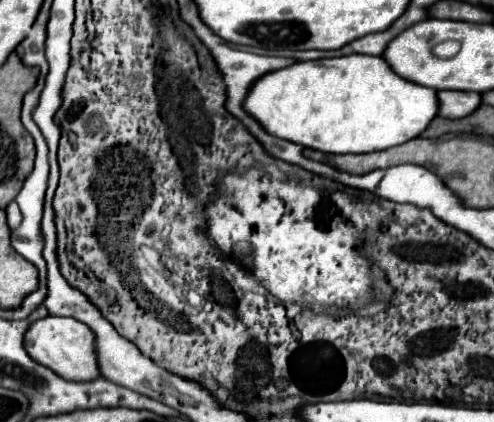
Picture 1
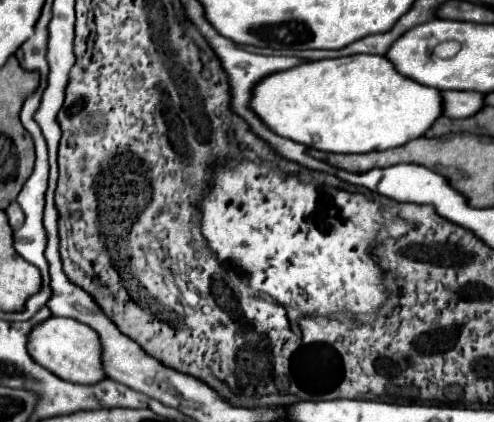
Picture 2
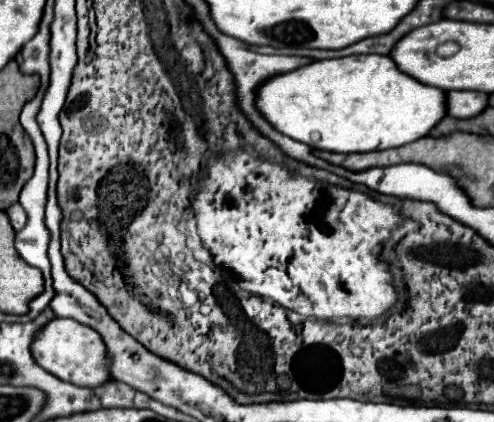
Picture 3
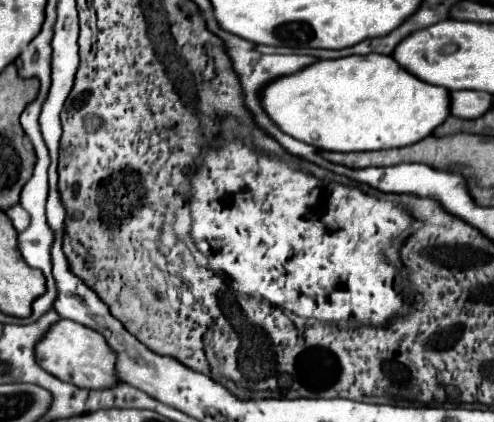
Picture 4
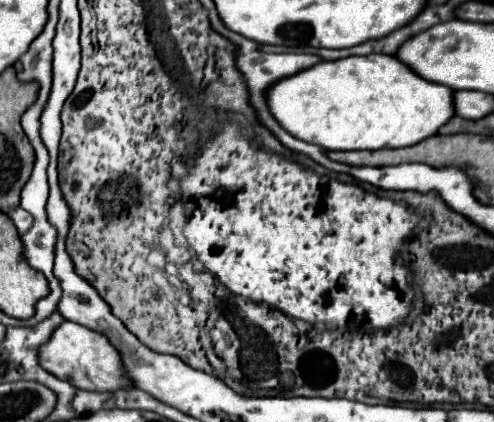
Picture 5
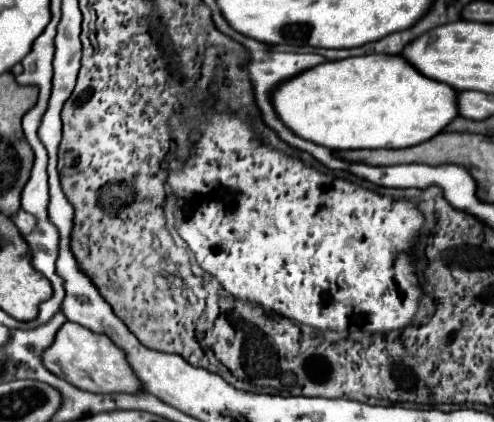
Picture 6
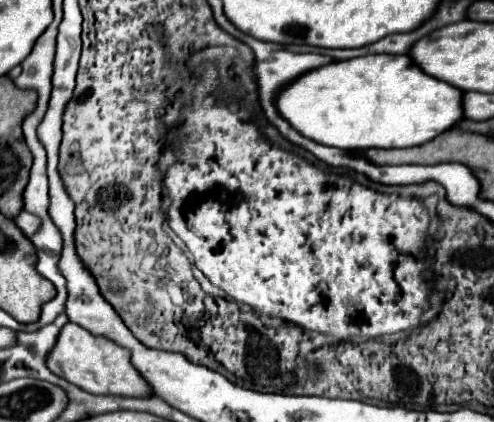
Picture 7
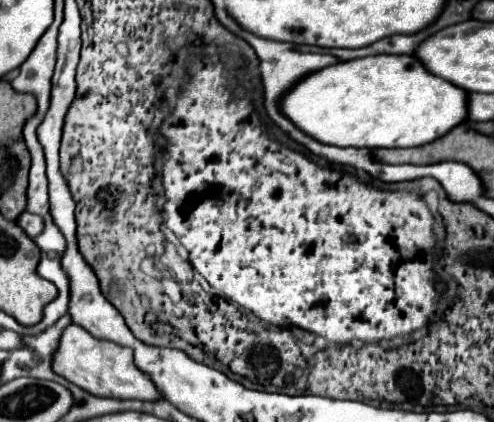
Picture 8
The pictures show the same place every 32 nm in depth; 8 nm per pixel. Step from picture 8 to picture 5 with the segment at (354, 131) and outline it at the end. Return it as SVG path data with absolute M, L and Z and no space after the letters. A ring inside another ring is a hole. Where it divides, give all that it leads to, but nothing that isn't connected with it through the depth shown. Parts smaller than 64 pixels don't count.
M350 56L350 58L342 58L342 60L322 60L320 64L314 64L312 68L298 72L296 76L278 80L276 84L272 84L272 88L268 90L268 108L272 110L272 114L280 120L280 126L286 132L292 132L292 136L316 144L324 150L377 150L381 148L404 148L406 144L418 144L422 140L426 140L428 136L434 136L438 132L440 126L444 126L450 116L454 116L454 108L452 108L452 90L434 82L428 82L420 76L416 76L412 70L408 70L396 56Z

